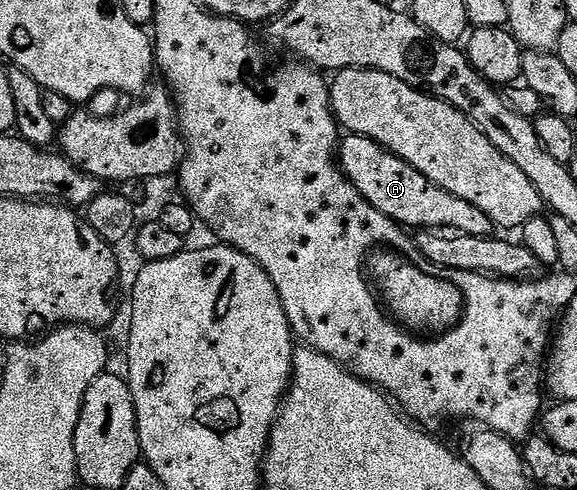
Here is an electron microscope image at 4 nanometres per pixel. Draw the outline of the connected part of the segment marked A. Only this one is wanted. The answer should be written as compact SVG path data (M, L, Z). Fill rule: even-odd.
M346 134L341 137L336 153L338 166L343 176L356 186L356 190L380 214L392 218L407 230L435 228L444 226L452 230L460 230L464 234L488 236L495 231L496 226L484 214L484 210L476 210L472 202L464 202L456 198L456 194L448 194L448 190L438 188L430 183L420 170L408 166L396 154L392 154L375 140L366 136Z

